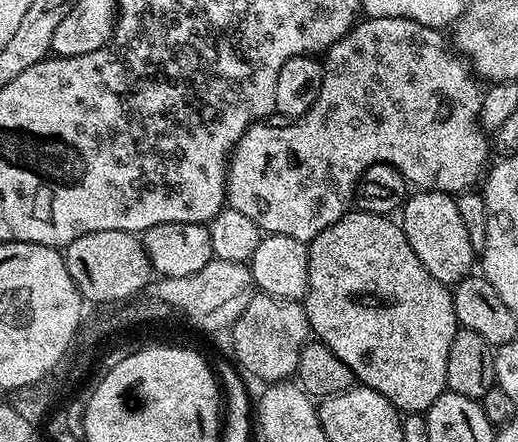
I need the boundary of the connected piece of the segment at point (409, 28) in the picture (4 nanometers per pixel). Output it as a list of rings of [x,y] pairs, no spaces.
[[[377,16],[362,19],[359,23],[356,23],[355,27],[341,42],[343,52],[339,52],[340,50],[332,51],[326,57],[328,60],[322,61],[323,81],[321,82],[321,90],[317,94],[313,106],[305,115],[288,119],[286,122],[279,122],[283,124],[271,124],[272,122],[251,124],[245,130],[245,134],[237,142],[235,151],[231,153],[229,161],[227,204],[230,208],[241,210],[241,214],[253,218],[253,222],[257,222],[257,226],[264,233],[309,242],[313,238],[317,238],[317,234],[321,234],[321,230],[333,226],[333,222],[337,222],[341,217],[347,215],[355,199],[356,182],[361,178],[361,174],[365,170],[369,170],[369,166],[374,164],[393,166],[407,179],[408,185],[425,192],[462,194],[472,191],[480,183],[481,177],[488,167],[489,136],[479,123],[479,111],[483,105],[485,92],[475,73],[472,72],[470,64],[455,51],[449,43],[448,37],[446,40],[443,35],[444,33],[440,29],[430,28],[421,22],[413,22],[409,18],[381,18]]]

